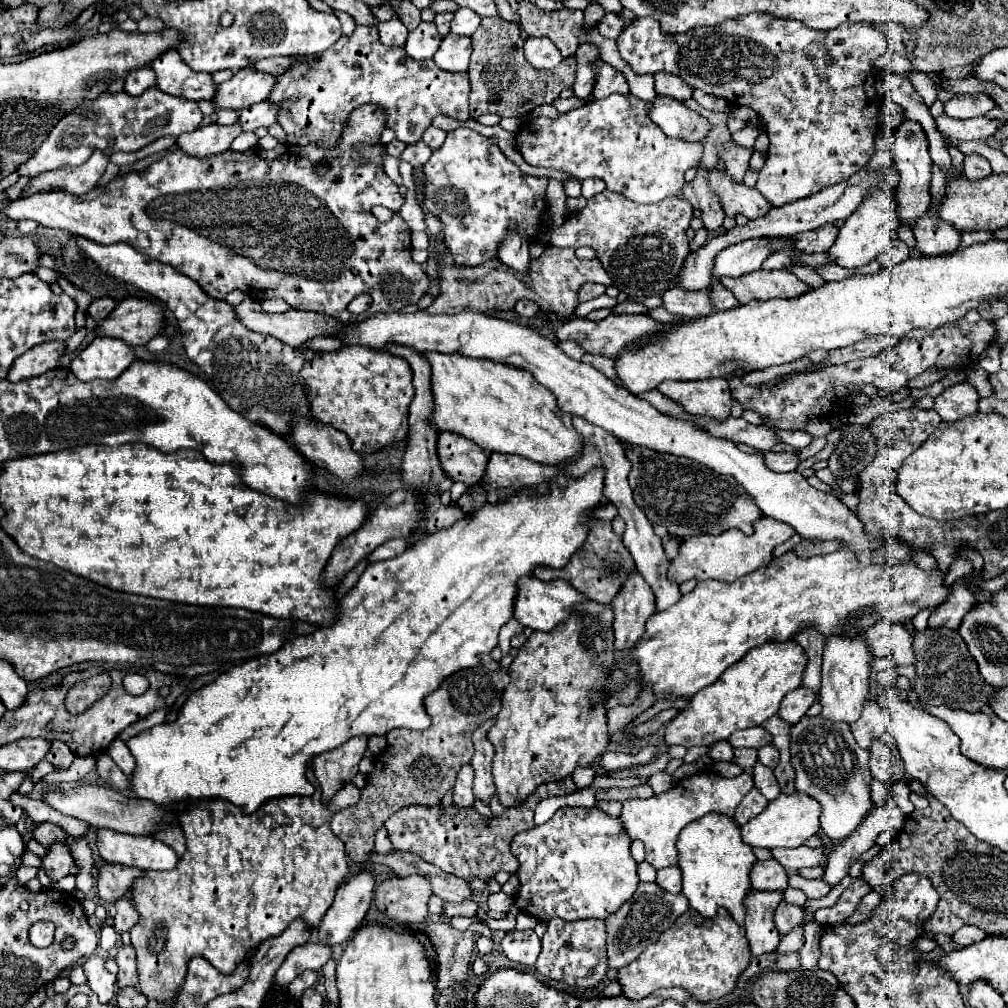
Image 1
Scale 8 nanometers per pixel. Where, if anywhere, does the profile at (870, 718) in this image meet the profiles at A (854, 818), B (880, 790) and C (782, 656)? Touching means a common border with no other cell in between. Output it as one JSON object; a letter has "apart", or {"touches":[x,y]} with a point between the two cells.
{"A":{"touches":[856,740]},"B":"apart","C":"apart"}

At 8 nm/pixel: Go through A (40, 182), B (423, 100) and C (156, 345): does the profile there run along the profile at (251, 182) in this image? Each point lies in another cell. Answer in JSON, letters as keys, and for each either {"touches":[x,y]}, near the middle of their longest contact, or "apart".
{"A":{"touches":[59,190]},"B":{"touches":[343,127]},"C":"apart"}

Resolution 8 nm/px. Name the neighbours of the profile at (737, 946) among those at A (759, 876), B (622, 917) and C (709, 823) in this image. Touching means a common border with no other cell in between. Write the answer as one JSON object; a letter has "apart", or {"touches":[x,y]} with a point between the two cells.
{"A":"apart","B":{"touches":[656,940]},"C":{"touches":[716,914]}}

